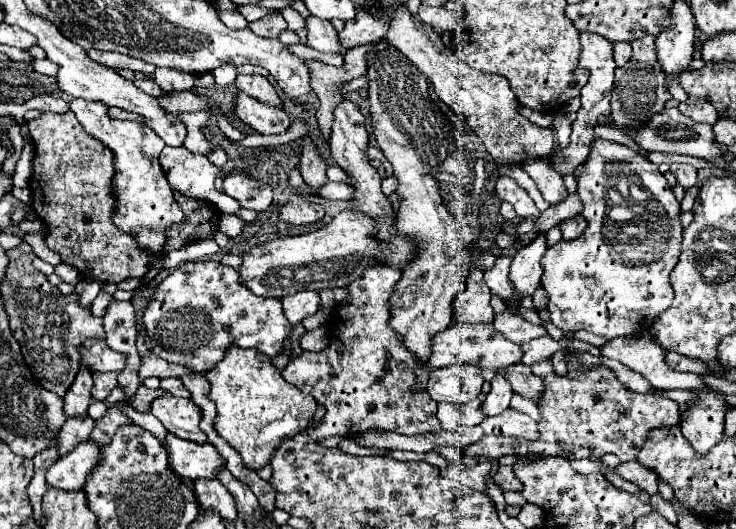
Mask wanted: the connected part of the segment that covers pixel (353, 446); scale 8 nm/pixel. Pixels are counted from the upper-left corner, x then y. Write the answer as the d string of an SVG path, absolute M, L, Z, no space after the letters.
M345 438L338 444L338 447L344 452L356 456L382 456L386 453L390 453L388 449L375 449L362 447L354 442L351 438Z

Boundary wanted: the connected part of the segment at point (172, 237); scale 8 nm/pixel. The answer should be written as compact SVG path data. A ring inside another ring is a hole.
M174 190L174 196L178 206L184 212L184 220L182 224L172 224L166 228L164 252L184 248L186 244L196 240L214 240L214 234L218 232L218 222L220 222L218 208L210 202L202 202L198 198L178 194L176 190Z

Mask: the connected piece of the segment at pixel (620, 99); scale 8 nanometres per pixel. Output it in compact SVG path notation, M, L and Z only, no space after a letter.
M644 36L630 42L632 46L632 58L626 66L616 68L614 72L614 94L612 94L612 120L616 126L626 128L626 124L640 124L650 118L650 114L656 114L664 110L664 102L670 100L670 92L664 84L664 74L656 60L656 48L654 48L654 36Z

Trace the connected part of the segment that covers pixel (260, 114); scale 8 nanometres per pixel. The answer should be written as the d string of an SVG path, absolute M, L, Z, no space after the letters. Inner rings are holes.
M238 92L236 114L242 122L252 126L258 134L282 134L290 126L290 118L284 110L274 110L244 92Z

